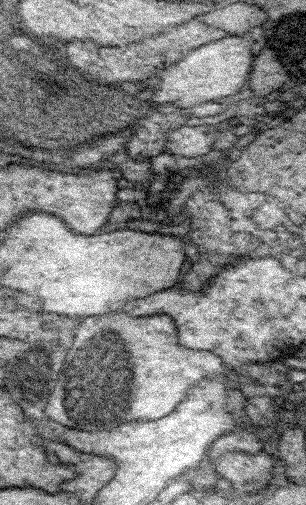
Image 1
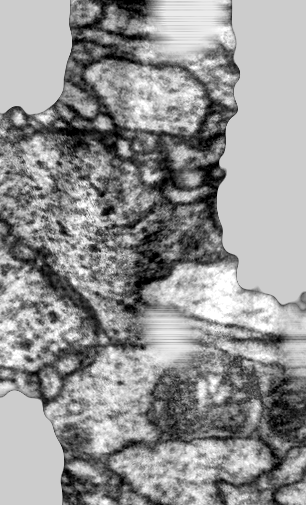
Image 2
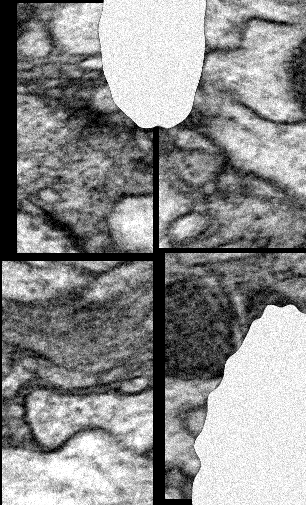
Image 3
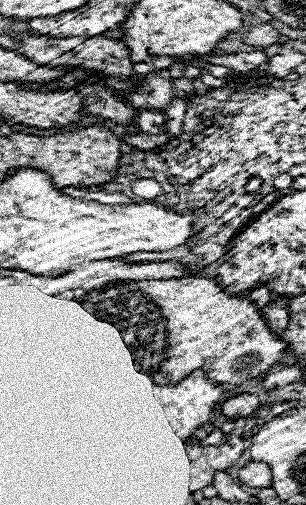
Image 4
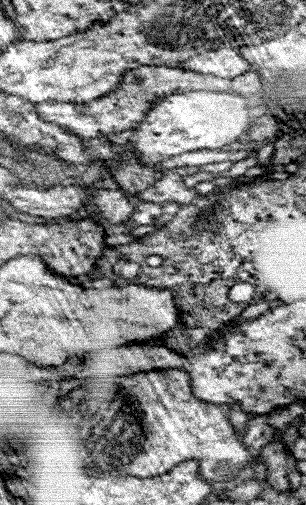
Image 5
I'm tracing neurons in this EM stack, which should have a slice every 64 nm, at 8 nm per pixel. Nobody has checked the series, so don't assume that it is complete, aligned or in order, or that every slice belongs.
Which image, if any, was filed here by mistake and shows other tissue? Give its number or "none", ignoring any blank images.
none

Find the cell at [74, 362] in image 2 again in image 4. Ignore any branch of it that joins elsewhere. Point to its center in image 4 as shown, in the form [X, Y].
[262, 295]

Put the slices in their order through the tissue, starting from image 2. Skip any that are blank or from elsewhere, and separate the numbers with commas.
2, 4, 5, 3, 1

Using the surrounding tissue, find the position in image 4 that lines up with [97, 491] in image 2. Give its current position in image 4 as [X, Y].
[223, 423]

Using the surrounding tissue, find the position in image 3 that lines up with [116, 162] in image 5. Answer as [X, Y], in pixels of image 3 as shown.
[15, 330]

